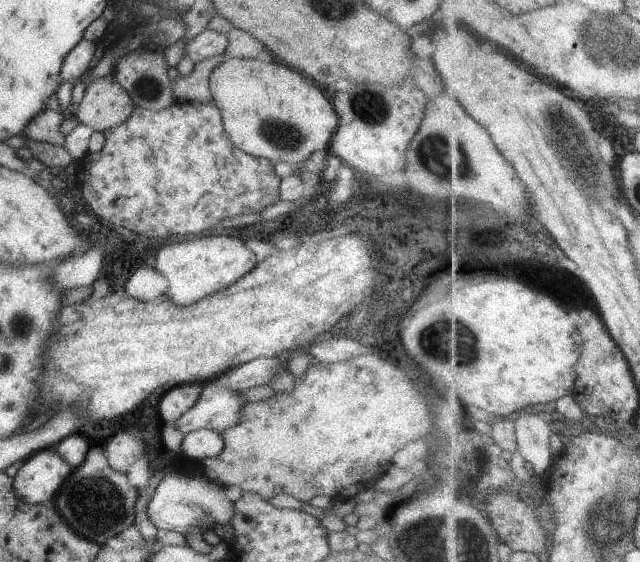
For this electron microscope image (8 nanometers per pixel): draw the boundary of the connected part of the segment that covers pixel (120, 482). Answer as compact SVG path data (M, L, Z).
M91 444L84 461L71 470L51 504L64 523L78 535L104 546L107 539L124 531L134 521L134 503L138 495L128 484L126 474L113 470L100 445Z

